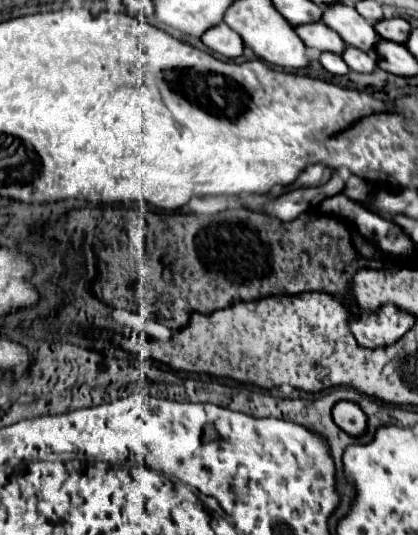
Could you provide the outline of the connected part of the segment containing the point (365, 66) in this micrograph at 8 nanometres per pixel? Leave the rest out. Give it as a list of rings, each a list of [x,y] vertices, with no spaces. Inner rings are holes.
[[[352,46],[346,48],[346,52],[342,54],[342,58],[348,64],[348,68],[354,70],[354,72],[370,74],[376,68],[376,58],[372,54],[366,54],[366,52],[362,52],[358,48],[352,48]]]

